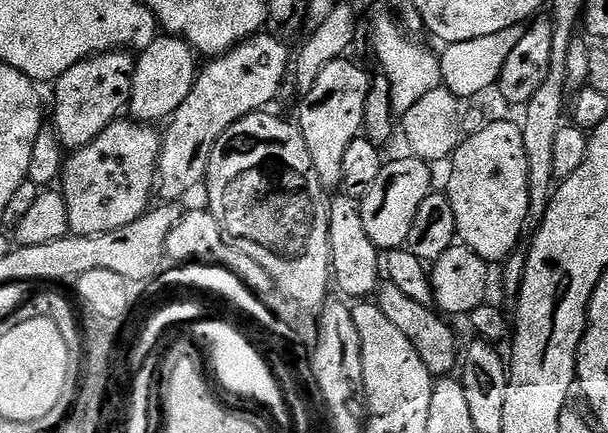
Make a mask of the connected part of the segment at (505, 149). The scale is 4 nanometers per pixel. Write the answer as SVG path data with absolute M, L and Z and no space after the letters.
M504 119L498 120L497 123L488 121L479 131L469 134L464 140L450 156L452 172L448 175L448 188L446 188L450 209L454 209L456 234L459 242L474 253L478 253L478 257L482 257L490 265L496 263L500 265L519 248L516 246L524 235L524 223L529 222L528 166L526 145L522 145L520 123L516 121L507 123Z

